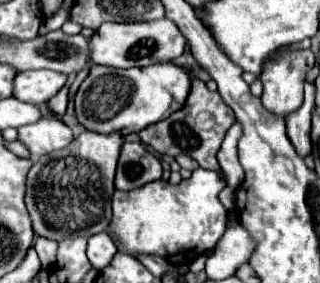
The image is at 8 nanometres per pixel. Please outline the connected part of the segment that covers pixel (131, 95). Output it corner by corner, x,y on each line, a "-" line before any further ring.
173,62
153,64
149,68
109,68
93,64
89,76
77,90
75,114
79,122
91,132
141,132
149,124
165,120
185,106
191,90
191,72

